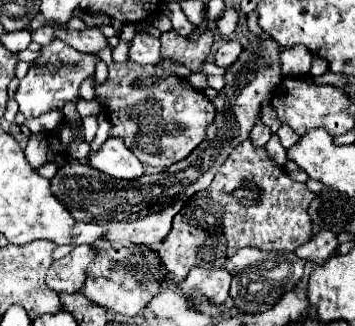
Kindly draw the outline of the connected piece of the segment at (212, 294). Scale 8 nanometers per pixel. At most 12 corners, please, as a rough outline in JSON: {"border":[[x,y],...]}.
{"border":[[195,267],[181,283],[217,305],[229,299],[231,273]]}

